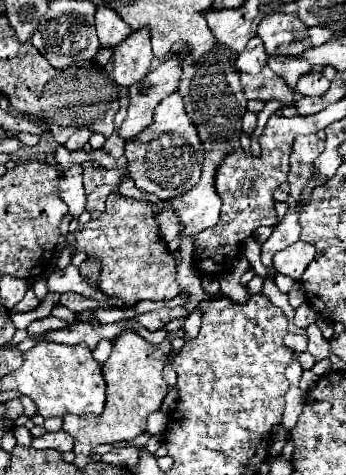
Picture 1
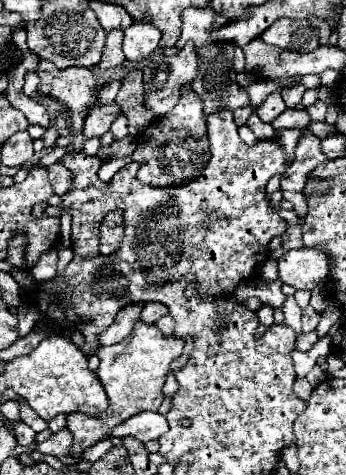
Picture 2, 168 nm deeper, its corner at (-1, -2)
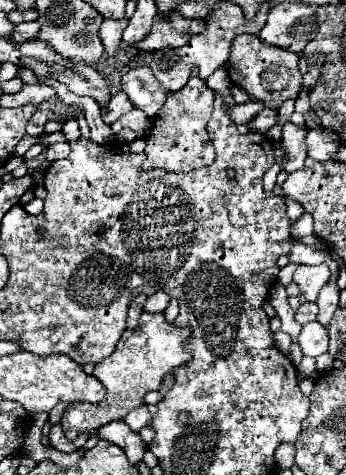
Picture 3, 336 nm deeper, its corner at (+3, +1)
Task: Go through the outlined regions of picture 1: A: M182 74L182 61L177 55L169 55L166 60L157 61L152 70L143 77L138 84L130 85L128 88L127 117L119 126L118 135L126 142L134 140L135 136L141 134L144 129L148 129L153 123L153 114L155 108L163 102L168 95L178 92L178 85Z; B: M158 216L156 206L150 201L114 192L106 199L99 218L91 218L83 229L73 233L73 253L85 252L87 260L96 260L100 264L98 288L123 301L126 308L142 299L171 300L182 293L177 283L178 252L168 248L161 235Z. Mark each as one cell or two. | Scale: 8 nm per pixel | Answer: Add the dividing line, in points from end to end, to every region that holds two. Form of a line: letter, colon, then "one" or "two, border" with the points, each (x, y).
A: one
B: one

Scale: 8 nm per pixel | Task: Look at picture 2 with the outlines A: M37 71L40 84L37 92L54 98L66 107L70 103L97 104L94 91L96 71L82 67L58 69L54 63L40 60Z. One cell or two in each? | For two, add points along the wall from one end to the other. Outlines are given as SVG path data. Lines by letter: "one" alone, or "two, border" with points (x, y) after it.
A: one

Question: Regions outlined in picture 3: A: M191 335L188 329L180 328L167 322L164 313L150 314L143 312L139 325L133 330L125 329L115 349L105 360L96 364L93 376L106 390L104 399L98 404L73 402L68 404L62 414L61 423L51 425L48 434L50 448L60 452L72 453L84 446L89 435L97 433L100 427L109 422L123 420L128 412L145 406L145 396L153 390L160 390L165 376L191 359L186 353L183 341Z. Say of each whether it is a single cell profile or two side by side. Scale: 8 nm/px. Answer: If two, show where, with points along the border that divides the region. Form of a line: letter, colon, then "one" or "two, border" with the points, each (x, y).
A: two, border (61, 423), (63, 433), (69, 439), (74, 439), (85, 432), (89, 434)

